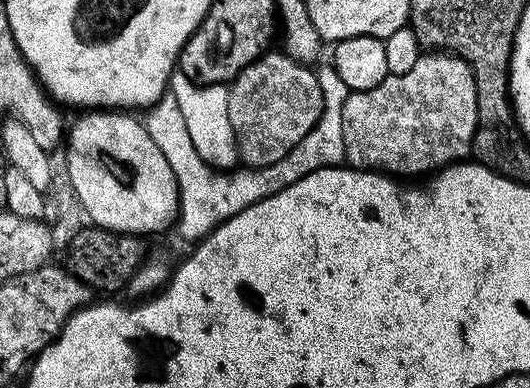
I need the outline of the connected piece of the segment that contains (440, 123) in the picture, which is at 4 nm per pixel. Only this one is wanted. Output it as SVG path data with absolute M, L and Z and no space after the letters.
M429 52L411 72L389 73L375 88L350 92L343 104L343 140L339 146L345 152L345 162L354 170L371 170L390 176L429 176L472 155L476 127L477 89L471 68L455 54Z

